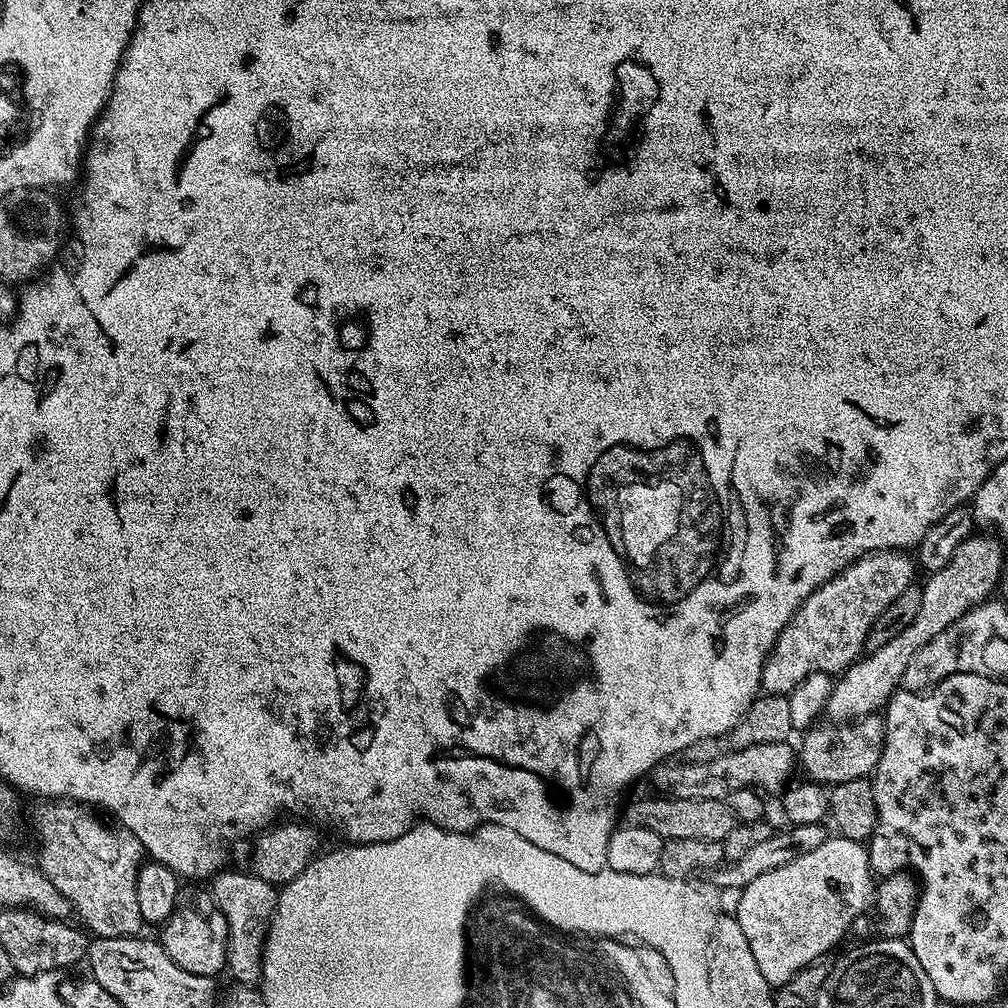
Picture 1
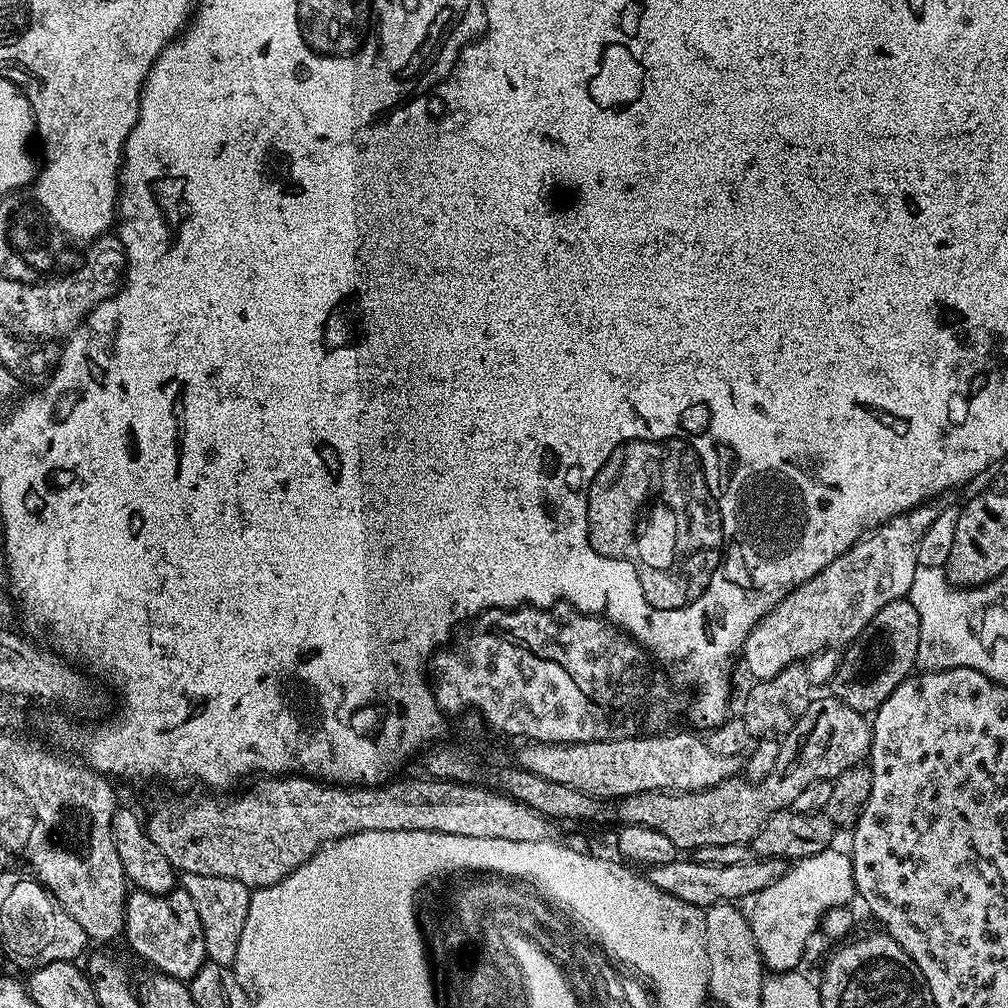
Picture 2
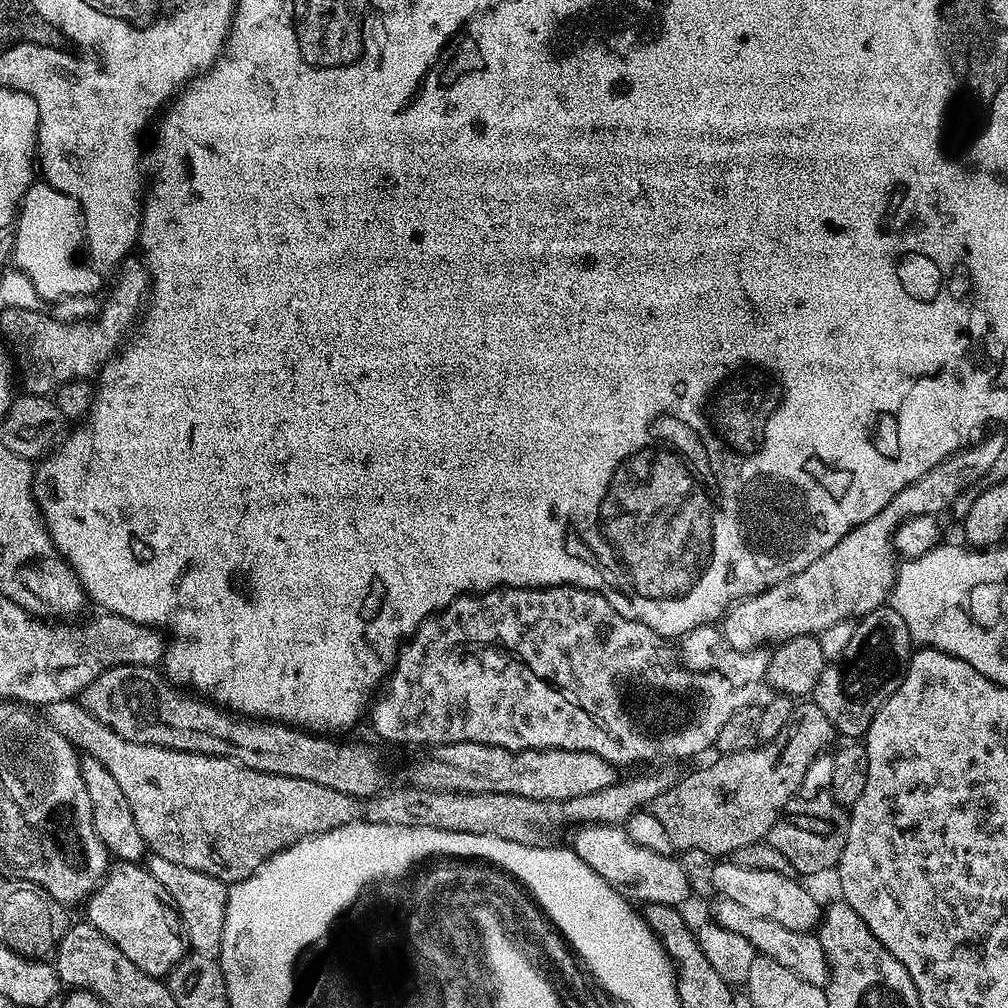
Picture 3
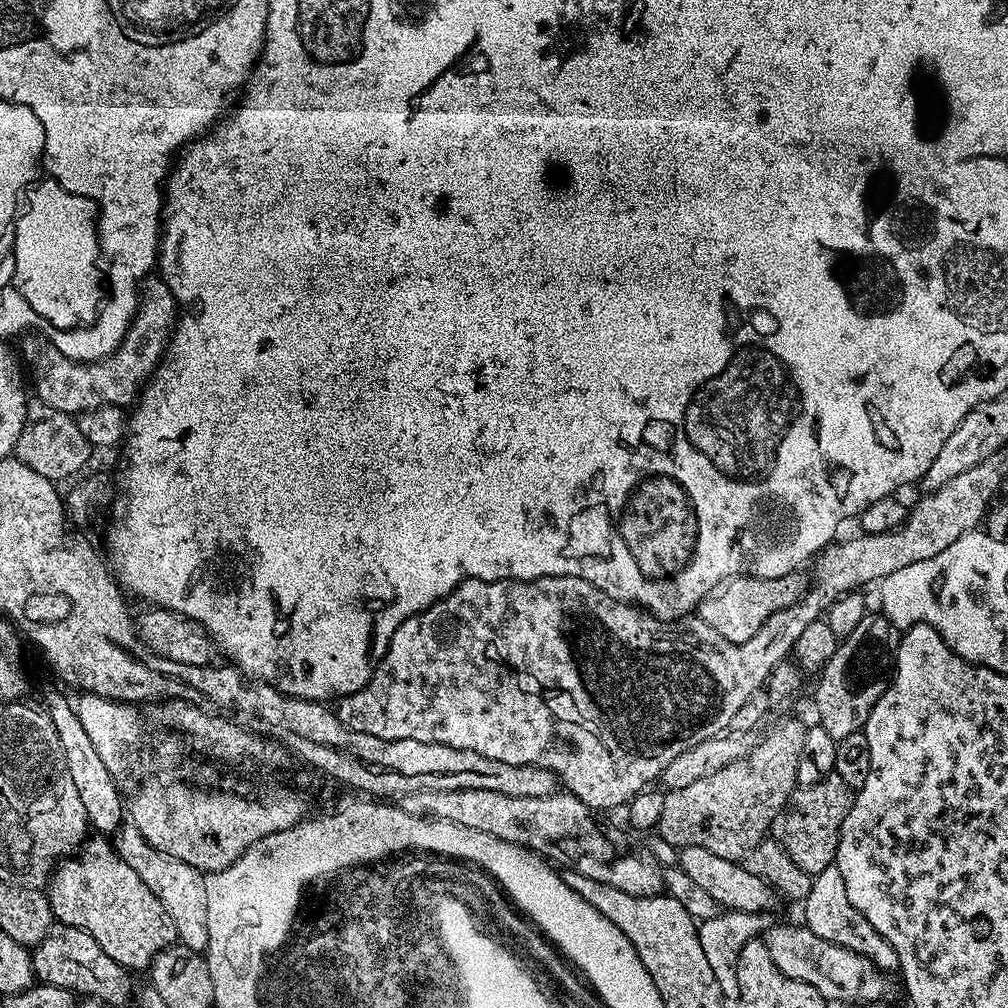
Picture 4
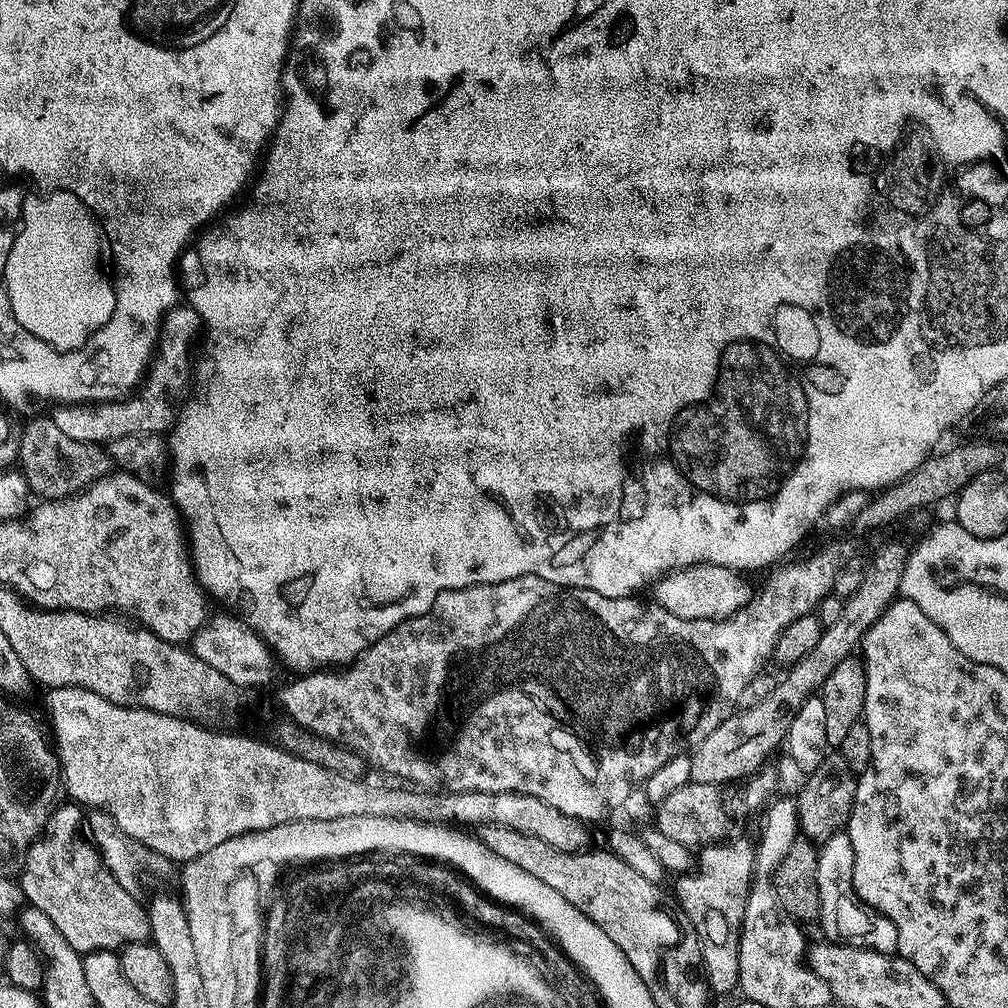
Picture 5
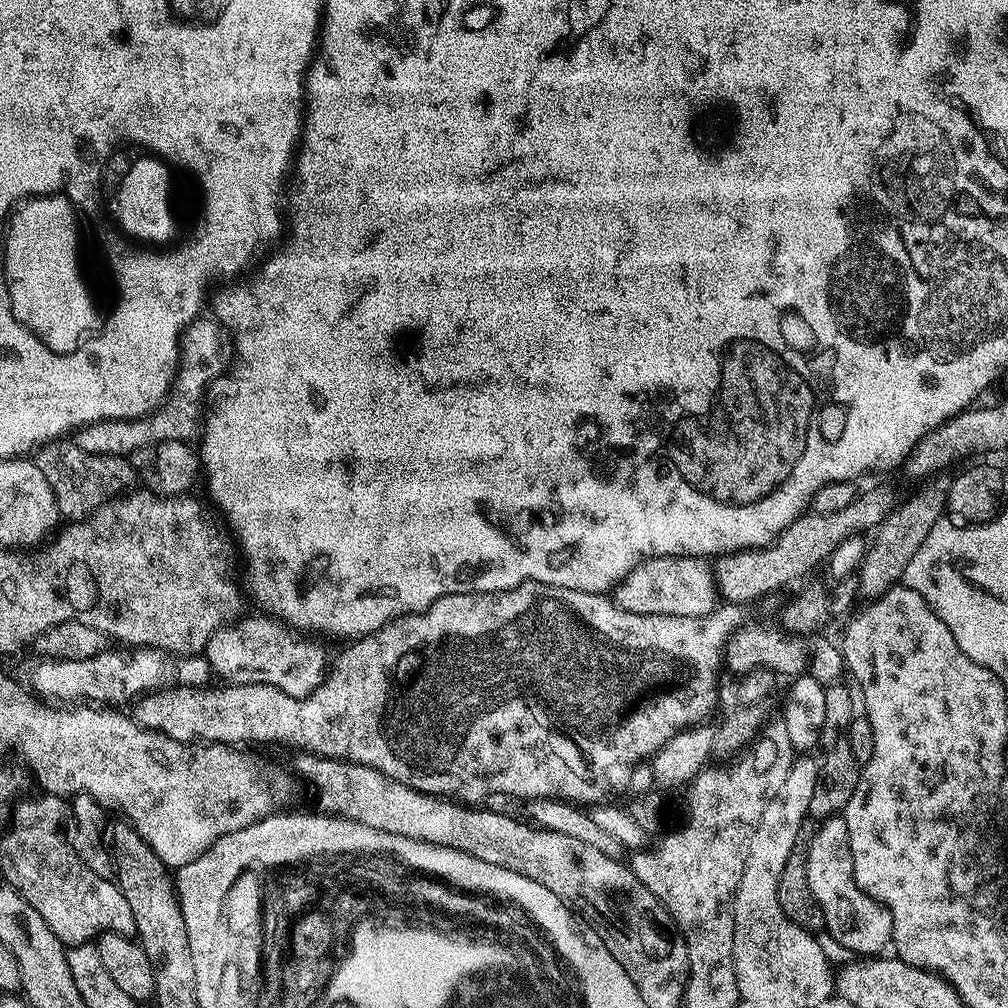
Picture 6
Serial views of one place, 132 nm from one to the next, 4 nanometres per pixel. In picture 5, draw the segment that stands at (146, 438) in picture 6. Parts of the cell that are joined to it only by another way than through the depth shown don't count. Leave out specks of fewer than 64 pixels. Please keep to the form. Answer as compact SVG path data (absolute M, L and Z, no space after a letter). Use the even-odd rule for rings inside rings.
M177 302L160 322L158 351L148 361L147 369L134 395L131 398L107 402L61 403L50 412L54 426L58 426L58 430L63 430L78 442L90 442L101 446L106 446L110 441L124 435L144 432L167 433L178 415L178 405L185 399L186 389L190 384L188 359L192 356L192 343L195 340L197 343L201 332L200 316L191 304Z

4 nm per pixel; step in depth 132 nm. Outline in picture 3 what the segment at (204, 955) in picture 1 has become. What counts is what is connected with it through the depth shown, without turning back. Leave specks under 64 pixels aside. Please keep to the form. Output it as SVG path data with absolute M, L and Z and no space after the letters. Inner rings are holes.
M131 860L113 863L103 882L88 897L87 908L87 923L94 925L110 942L114 942L114 946L118 946L118 950L122 950L122 954L126 954L126 958L130 958L130 962L134 962L134 966L138 966L138 970L146 974L167 977L174 965L183 956L189 955L190 945L188 937L184 934L184 924L180 920L178 910L172 905L170 894L166 894L166 886L162 886L158 878L151 876L143 863Z

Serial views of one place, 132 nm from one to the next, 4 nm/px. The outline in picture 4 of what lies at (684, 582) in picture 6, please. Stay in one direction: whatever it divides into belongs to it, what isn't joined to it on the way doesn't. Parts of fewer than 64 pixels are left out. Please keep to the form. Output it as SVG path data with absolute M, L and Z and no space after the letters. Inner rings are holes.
M797 570L782 578L729 577L716 592L701 602L696 611L698 618L727 641L735 644L749 641L764 625L766 618L770 618L770 614L778 614L778 610L800 603L810 587L809 577L802 573Z

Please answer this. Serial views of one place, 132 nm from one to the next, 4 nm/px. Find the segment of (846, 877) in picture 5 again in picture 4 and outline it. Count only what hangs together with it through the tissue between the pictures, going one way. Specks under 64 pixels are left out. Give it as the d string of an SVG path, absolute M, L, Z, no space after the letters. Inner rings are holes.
M834 866L812 876L810 894L803 900L802 908L803 923L810 930L814 930L814 934L846 950L862 954L867 960L876 963L876 967L881 970L899 969L900 963L898 954L894 954L894 946L890 946L890 942L886 942L886 938L882 938L882 934L878 934L878 930L874 930L874 926L870 926L870 922L866 922L866 918L858 914L858 910L854 910L854 906L850 906L850 898L846 898L846 882L842 882L842 874Z

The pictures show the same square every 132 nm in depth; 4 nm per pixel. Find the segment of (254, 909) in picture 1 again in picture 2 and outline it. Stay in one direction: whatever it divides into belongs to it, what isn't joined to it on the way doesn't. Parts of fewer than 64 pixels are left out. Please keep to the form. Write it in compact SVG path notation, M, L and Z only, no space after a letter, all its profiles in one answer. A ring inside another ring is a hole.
M185 872L179 877L178 884L194 898L194 910L198 910L198 918L202 918L208 960L213 964L235 965L238 938L242 938L242 926L246 926L252 892L242 882L234 882L234 878L210 878L210 874Z

